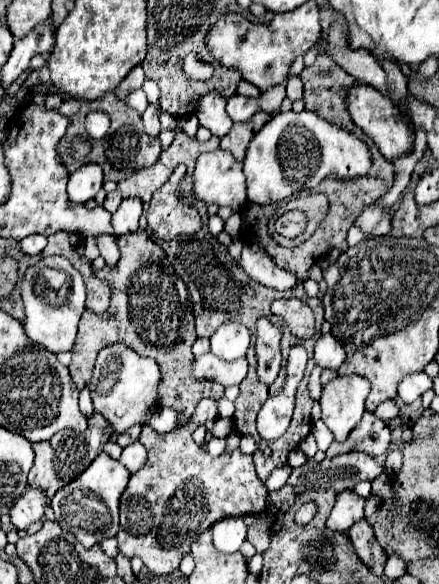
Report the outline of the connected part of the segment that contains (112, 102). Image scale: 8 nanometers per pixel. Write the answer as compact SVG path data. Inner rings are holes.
M108 92L104 94L104 98L100 100L94 100L94 102L82 102L82 110L76 114L76 116L70 116L70 128L68 128L68 140L72 142L74 138L84 138L92 144L92 150L90 154L82 160L82 162L96 162L104 168L104 180L126 180L128 176L132 176L136 170L142 170L142 168L148 168L152 164L158 162L160 154L162 154L162 144L160 144L160 138L152 138L148 136L144 130L142 130L142 118L136 110L132 110L130 106L126 106L120 98L116 98L114 92ZM92 110L102 110L110 116L112 120L112 126L106 134L106 138L102 140L92 140L86 130L84 130L84 118L88 112Z

